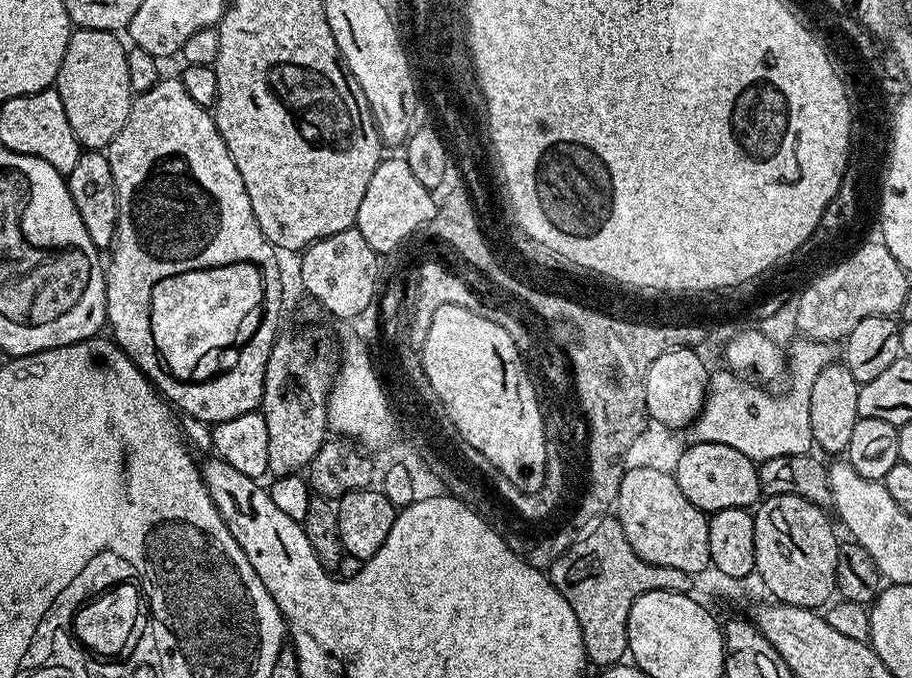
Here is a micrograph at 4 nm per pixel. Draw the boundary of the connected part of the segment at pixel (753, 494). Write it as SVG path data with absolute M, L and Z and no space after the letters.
M718 442L688 444L674 475L682 494L686 494L686 498L690 498L690 502L705 514L731 508L751 509L762 496L757 461L746 458L746 454L734 450L734 446L722 446Z

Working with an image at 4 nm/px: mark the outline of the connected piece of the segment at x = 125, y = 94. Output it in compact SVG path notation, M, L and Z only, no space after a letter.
M77 27L68 37L66 54L62 58L62 66L56 75L54 87L62 98L62 110L66 110L70 130L74 130L81 149L107 149L108 143L118 134L118 130L126 126L126 118L130 118L134 93L130 86L130 74L126 71L128 48L119 40L120 38L115 32L103 32L82 27Z

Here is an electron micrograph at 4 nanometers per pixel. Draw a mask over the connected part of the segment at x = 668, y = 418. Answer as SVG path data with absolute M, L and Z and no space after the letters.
M693 347L675 348L656 358L647 370L646 404L649 417L669 430L689 427L700 415L707 396L710 370Z

